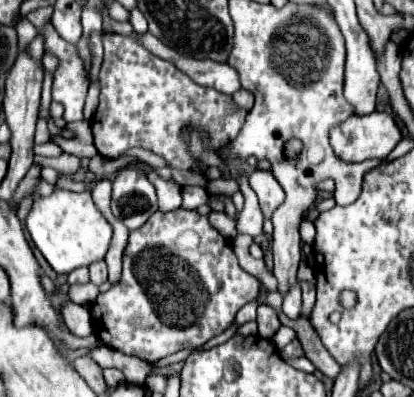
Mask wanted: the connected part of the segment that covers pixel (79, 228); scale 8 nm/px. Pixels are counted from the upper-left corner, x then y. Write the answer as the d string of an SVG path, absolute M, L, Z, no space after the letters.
M54 189L50 197L42 197L32 205L26 227L34 245L56 273L70 273L78 267L90 267L96 259L104 259L112 239L112 227L96 209L88 191L74 193Z

